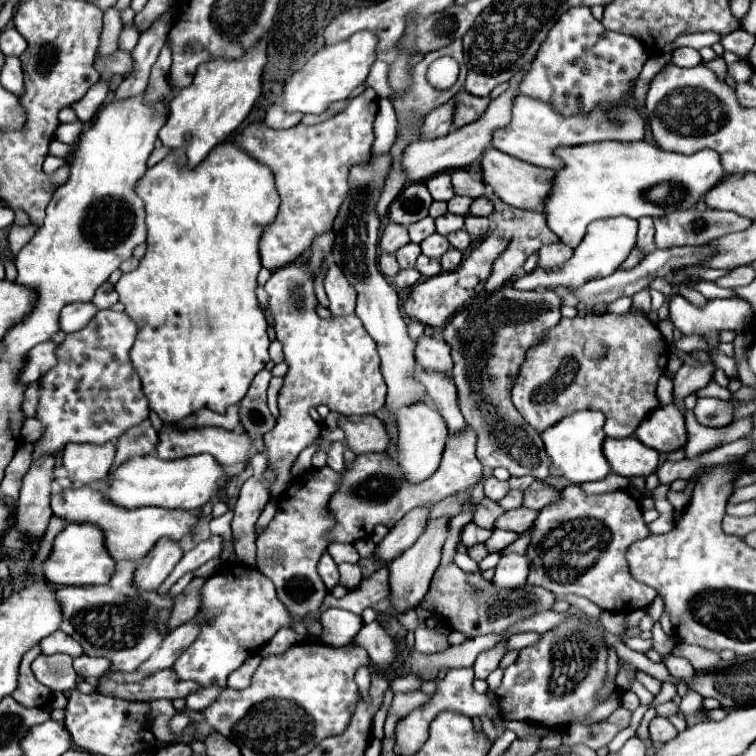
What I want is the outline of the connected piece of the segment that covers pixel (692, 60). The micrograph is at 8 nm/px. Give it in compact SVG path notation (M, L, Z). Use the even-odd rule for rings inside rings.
M677 48L677 50L673 52L671 62L673 62L675 66L689 68L689 66L701 64L701 56L699 56L699 52L697 52L695 48Z

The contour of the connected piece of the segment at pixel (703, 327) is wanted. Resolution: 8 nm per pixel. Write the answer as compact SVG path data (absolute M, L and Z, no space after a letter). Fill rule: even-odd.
M671 296L669 298L669 318L675 324L675 328L679 328L683 334L701 334L711 348L715 348L719 344L719 332L721 330L733 330L733 332L743 332L747 328L747 324L751 322L753 316L753 308L747 300L743 298L723 298L723 300L709 300L703 308L693 306L689 300L685 300L683 296Z

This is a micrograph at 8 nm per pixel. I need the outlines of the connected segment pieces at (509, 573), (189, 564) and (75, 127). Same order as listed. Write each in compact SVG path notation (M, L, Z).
M509 554L509 556L501 556L497 568L495 568L495 578L493 584L497 588L519 588L525 584L527 580L527 570L529 570L529 562L525 554Z
M209 536L207 540L195 544L191 550L187 550L187 552L183 554L183 558L177 562L177 566L175 566L173 572L167 576L167 580L159 586L157 592L159 592L161 596L167 594L169 588L171 588L183 574L197 570L199 566L203 566L205 562L209 562L209 560L213 560L213 558L219 558L221 550L223 550L223 538L221 538L221 536Z
M79 120L73 122L73 124L61 124L57 128L57 132L55 132L55 140L63 142L63 144L75 144L77 138L79 138L79 134L81 134L81 126L83 124Z

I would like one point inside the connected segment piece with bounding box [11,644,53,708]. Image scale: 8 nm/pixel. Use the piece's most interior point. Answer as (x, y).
(29, 692)

